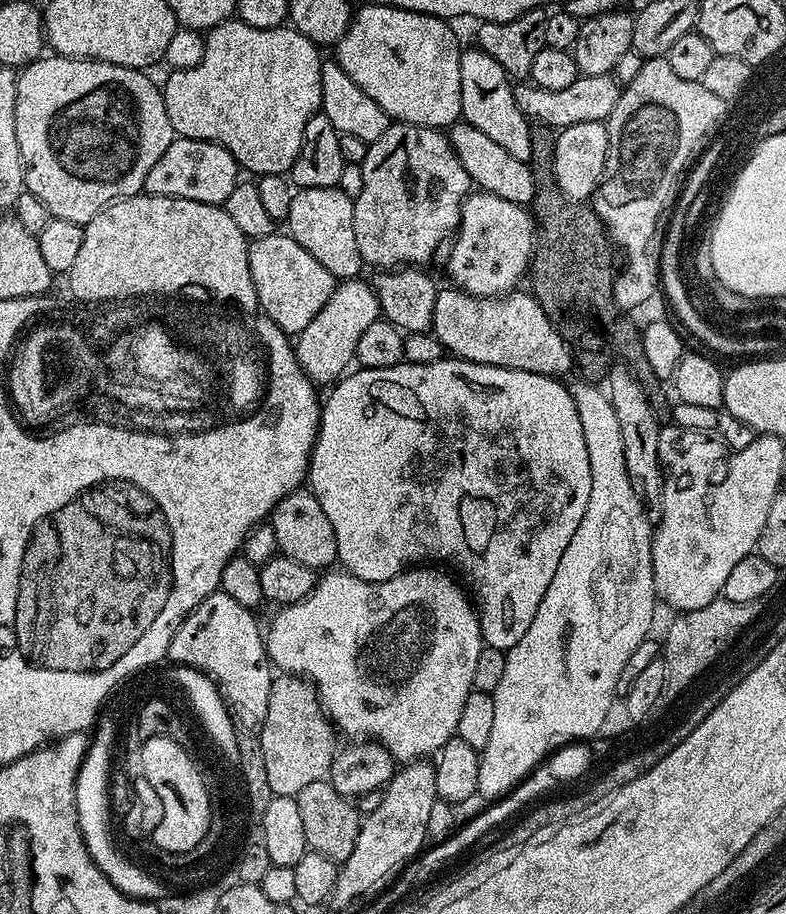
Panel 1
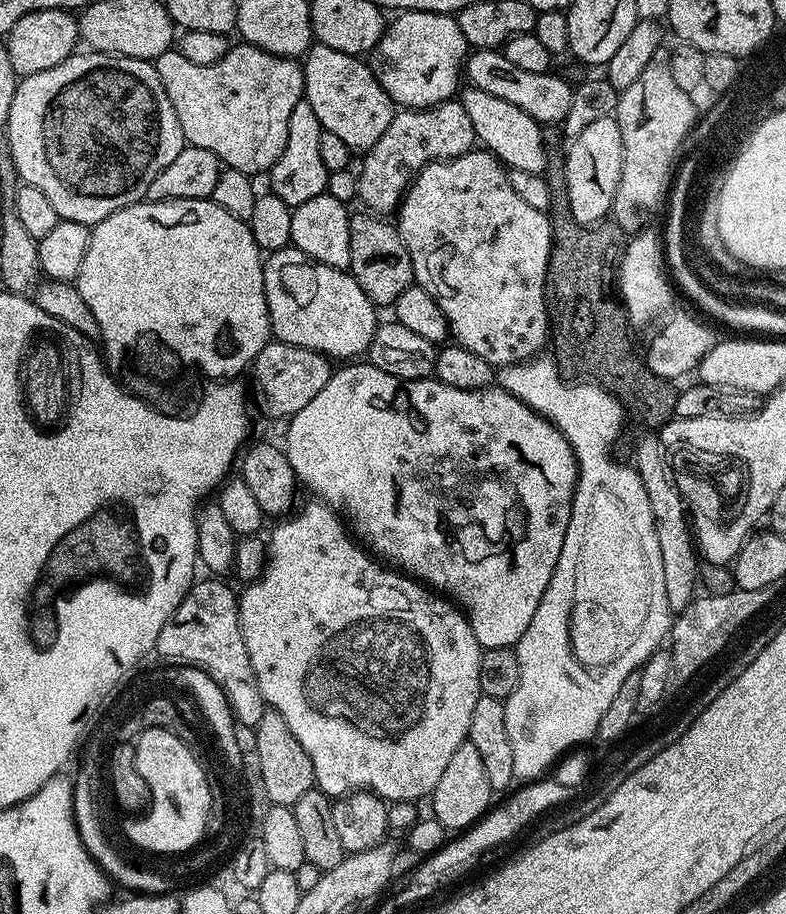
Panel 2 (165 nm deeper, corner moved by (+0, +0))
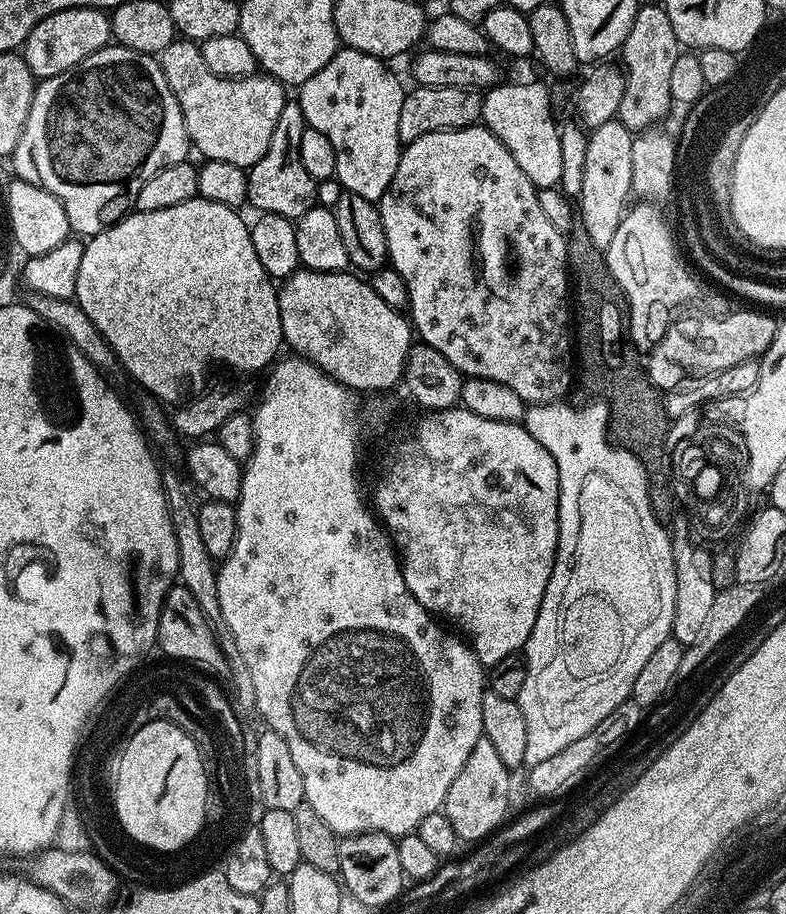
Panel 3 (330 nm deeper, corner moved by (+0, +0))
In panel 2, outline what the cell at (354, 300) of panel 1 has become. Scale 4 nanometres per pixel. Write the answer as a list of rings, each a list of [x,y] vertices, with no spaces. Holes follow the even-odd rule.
[[[269,342],[250,365],[256,392],[265,410],[272,416],[284,418],[298,414],[298,410],[302,410],[302,406],[306,406],[306,402],[326,386],[326,382],[330,382],[333,371],[333,361],[321,352],[279,342]]]

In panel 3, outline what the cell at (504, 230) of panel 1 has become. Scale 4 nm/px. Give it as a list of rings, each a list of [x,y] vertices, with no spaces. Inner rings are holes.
[[[477,122],[471,124],[468,128],[443,128],[440,132],[427,132],[418,138],[407,141],[403,145],[400,154],[398,170],[394,170],[394,178],[390,182],[386,194],[382,194],[382,198],[378,201],[378,207],[380,209],[380,217],[382,218],[382,230],[386,234],[388,264],[400,275],[406,288],[406,294],[408,295],[407,311],[410,313],[410,323],[415,335],[423,343],[428,344],[434,350],[438,350],[438,354],[442,354],[442,358],[446,358],[446,362],[450,362],[450,366],[454,366],[459,370],[461,377],[473,376],[474,378],[484,378],[490,382],[500,382],[502,386],[510,386],[510,390],[514,390],[514,394],[518,394],[518,398],[522,398],[525,405],[528,406],[533,404],[555,404],[563,401],[567,397],[564,395],[567,394],[572,380],[574,384],[574,340],[570,335],[570,273],[567,269],[568,241],[565,233],[554,230],[553,224],[548,221],[546,214],[542,211],[542,202],[540,201],[538,189],[530,182],[530,178],[526,178],[526,173],[518,167],[518,162],[514,162],[513,156],[510,155],[510,150],[506,150],[506,146],[502,146],[502,142],[498,142],[498,138],[494,138],[492,131],[485,128],[483,123]]]

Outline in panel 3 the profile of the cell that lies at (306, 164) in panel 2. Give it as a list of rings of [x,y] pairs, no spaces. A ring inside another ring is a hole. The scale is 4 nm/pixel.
[[[285,102],[282,114],[278,114],[278,122],[274,125],[274,134],[270,134],[270,146],[258,162],[247,169],[248,198],[247,203],[253,204],[257,213],[278,214],[293,222],[300,219],[306,210],[317,207],[317,180],[306,174],[302,166],[302,158],[298,149],[302,143],[302,134],[306,125],[299,103]]]

